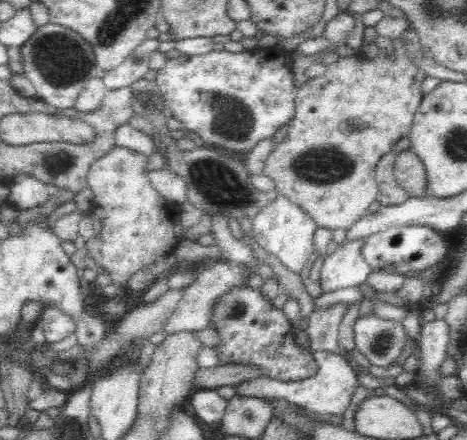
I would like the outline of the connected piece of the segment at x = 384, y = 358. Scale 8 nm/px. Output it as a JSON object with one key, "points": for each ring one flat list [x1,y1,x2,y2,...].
{"points":[[374,314,358,316,354,320,353,333,355,338,355,349,365,355,371,365,387,367,403,353,407,339,401,320,383,319]]}

